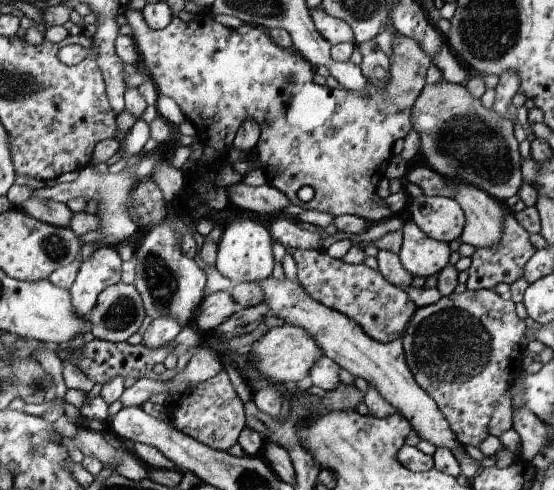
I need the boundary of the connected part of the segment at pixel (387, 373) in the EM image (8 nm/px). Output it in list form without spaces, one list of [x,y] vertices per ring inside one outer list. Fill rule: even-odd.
[[[270,276],[259,283],[264,294],[263,302],[273,316],[285,324],[303,329],[316,341],[323,356],[329,357],[339,368],[347,370],[353,376],[362,377],[369,385],[377,388],[388,403],[398,410],[398,414],[412,424],[421,440],[427,440],[436,448],[446,447],[451,451],[462,447],[451,425],[437,408],[436,401],[416,383],[404,351],[404,334],[392,343],[378,343],[370,339],[355,320],[312,299],[297,280],[286,278],[279,281]]]

